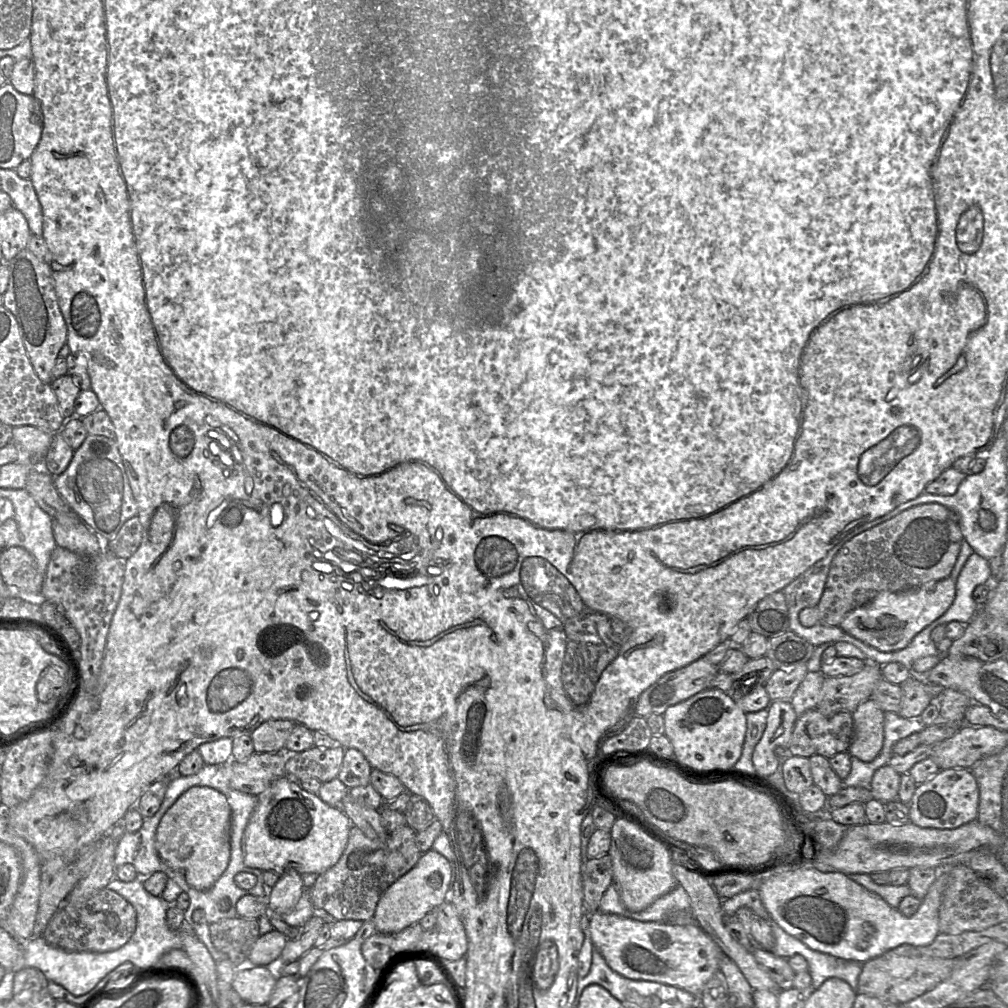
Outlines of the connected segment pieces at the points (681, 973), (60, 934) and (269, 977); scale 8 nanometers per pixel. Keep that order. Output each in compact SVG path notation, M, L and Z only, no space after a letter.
M597 911L590 915L589 930L594 948L612 970L629 979L678 987L695 995L698 1003L705 984L717 972L725 954L696 922L685 926L641 922Z
M106 887L86 902L64 902L49 920L42 936L49 945L65 951L103 953L124 946L133 936L136 925L133 905Z
M244 965L237 968L232 987L245 1003L266 1005L280 976L266 966Z

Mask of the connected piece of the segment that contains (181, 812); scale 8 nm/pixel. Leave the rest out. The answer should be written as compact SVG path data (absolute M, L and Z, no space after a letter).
M193 786L162 817L156 831L155 847L168 866L183 872L191 887L208 891L228 867L230 830L231 808L225 795L211 787Z

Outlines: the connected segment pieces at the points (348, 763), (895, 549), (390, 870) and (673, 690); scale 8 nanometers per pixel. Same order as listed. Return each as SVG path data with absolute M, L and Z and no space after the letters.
M346 748L338 779L348 788L366 786L370 783L372 766L355 748Z
M927 503L917 506L913 506L907 510L902 511L895 517L885 521L877 526L870 528L869 530L864 531L863 533L853 537L851 540L846 542L843 547L836 553L828 572L826 579L825 587L821 598L816 606L803 608L799 612L799 622L804 627L812 627L815 625L824 625L824 626L840 626L843 618L851 612L852 610L867 604L871 601L876 595L880 592L904 592L912 589L919 588L927 583L933 583L942 579L945 579L950 576L950 573L956 563L958 554L960 552L961 544L964 541L960 526L958 523L950 520L949 518L949 509L939 503Z
M405 824L388 832L386 842L375 841L352 826L348 843L338 862L320 874L309 890L315 910L324 910L334 920L360 920L373 918L378 901L396 880L412 869L423 854L416 844L416 831Z
M701 657L682 668L664 674L642 692L635 706L635 715L663 715L669 706L710 688L711 681L718 672L719 666Z

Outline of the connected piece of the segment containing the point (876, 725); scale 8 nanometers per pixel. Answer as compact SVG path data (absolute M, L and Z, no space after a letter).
M872 698L852 712L854 736L847 751L851 756L863 762L871 762L878 756L884 741L884 714Z

